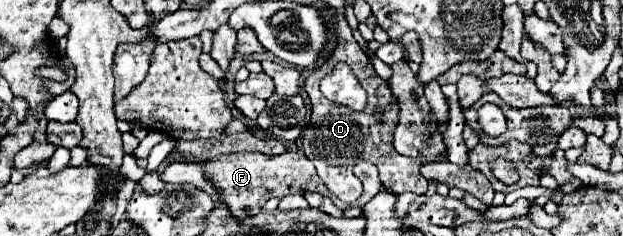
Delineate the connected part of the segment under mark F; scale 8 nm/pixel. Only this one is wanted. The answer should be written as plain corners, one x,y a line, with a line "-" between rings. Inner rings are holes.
286,151
280,155
262,155
262,153
220,155
206,161
206,177
214,183
216,189
220,189
222,201
228,205
230,213
236,219
244,219
260,213
262,205
270,197
284,197
292,193
298,193
298,195
319,193
322,196
328,196
341,210
344,208
343,202
332,195
324,183
318,181
312,161
296,151

